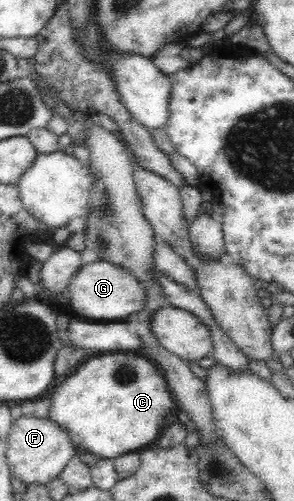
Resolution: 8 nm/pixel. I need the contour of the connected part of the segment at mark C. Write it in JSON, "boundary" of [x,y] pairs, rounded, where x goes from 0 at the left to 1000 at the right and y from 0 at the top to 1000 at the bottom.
{"boundary":[[[412,701],[310,709],[187,764],[163,788],[173,796],[163,834],[228,862],[265,906],[306,902],[337,914],[371,916],[452,902],[534,878],[568,846],[561,834],[582,826],[595,808],[565,754],[554,754],[554,747],[520,731],[514,719],[480,711],[412,707]]]}

